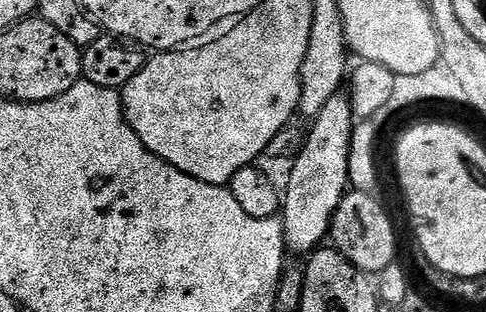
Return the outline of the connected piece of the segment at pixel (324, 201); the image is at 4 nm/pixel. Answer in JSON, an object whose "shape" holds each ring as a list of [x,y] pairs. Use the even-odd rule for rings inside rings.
{"shape":[[[343,92],[335,94],[314,114],[312,122],[299,154],[290,163],[287,190],[285,186],[281,194],[283,241],[290,253],[302,256],[310,255],[322,243],[319,241],[330,235],[333,216],[349,190],[349,148],[357,125],[350,97]]]}

